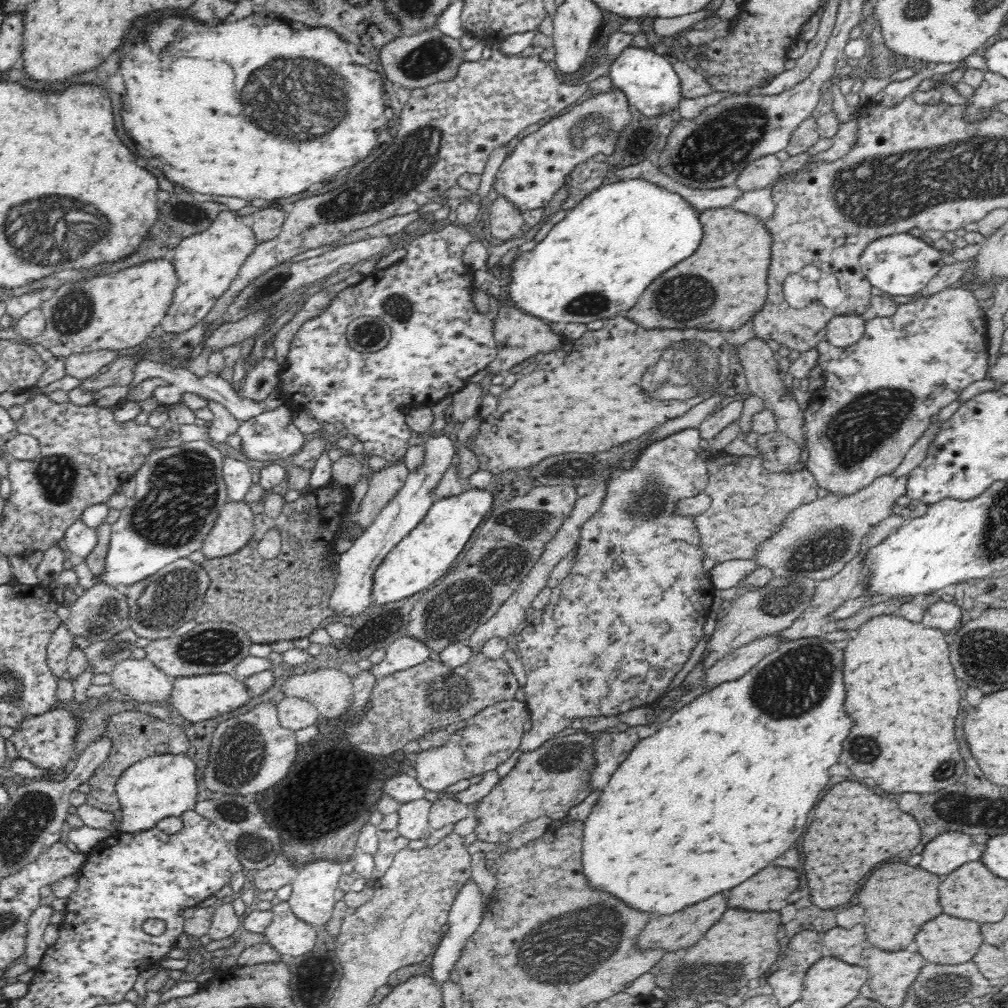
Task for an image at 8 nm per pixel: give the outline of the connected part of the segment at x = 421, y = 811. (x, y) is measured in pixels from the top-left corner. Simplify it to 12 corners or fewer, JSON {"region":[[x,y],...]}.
{"region":[[432,801],[399,803],[397,831],[409,841],[428,838]]}

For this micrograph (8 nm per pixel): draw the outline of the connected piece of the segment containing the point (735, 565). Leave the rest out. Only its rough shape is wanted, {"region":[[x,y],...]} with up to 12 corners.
{"region":[[755,559],[716,563],[708,571],[717,590],[742,584],[758,567]]}

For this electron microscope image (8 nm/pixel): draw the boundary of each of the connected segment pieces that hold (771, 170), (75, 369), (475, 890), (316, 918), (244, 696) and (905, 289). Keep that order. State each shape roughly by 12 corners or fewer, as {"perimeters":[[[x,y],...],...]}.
{"perimeters":[[[774,154],[748,163],[734,184],[744,193],[768,187],[782,161]],[[98,349],[65,357],[66,374],[78,379],[97,375],[118,358]],[[474,879],[461,887],[448,933],[432,960],[432,979],[450,979],[480,927],[484,898]],[[311,860],[291,882],[296,917],[322,928],[337,902],[340,861]],[[234,674],[173,678],[177,718],[200,722],[251,698]],[[902,232],[859,258],[870,286],[912,296],[944,262],[928,239]]]}

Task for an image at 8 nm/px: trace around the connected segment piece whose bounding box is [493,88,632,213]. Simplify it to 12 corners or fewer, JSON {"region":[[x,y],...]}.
{"region":[[612,88],[522,138],[496,192],[522,213],[632,121]]}

